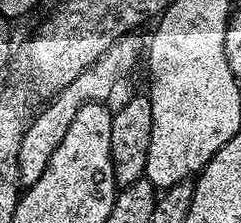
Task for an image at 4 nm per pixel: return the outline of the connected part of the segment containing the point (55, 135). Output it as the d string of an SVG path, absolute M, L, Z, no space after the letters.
M128 34L122 36L117 42L113 42L113 46L109 46L109 50L105 50L105 54L101 54L101 58L97 58L97 62L93 62L84 72L77 74L77 78L73 78L73 82L69 82L69 86L65 86L65 90L50 97L44 103L47 105L32 120L30 117L29 123L23 131L21 150L17 154L20 185L26 186L37 182L37 178L41 178L41 174L45 174L45 166L49 166L49 158L53 158L53 150L57 150L57 146L61 146L61 138L65 138L65 133L69 130L70 123L73 122L73 114L77 114L81 105L102 104L110 101L109 98L114 94L115 87L134 70L138 60L140 63L141 40L139 44L137 37L138 35Z

